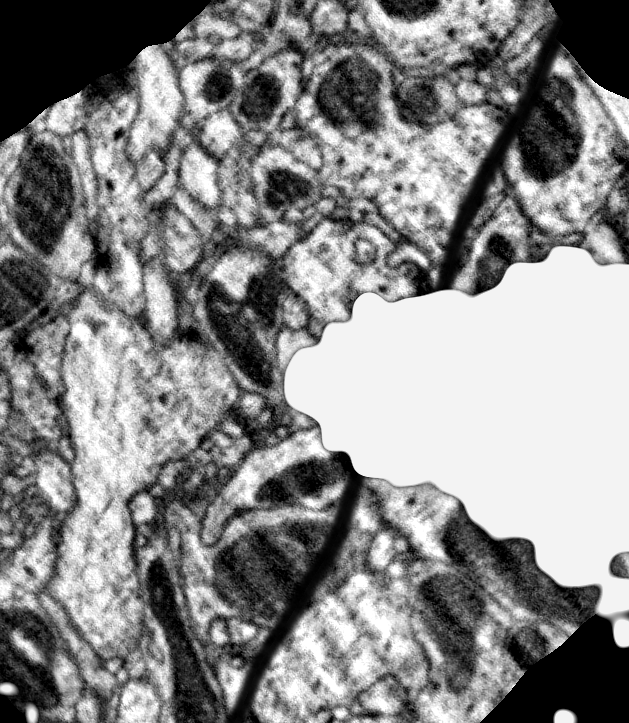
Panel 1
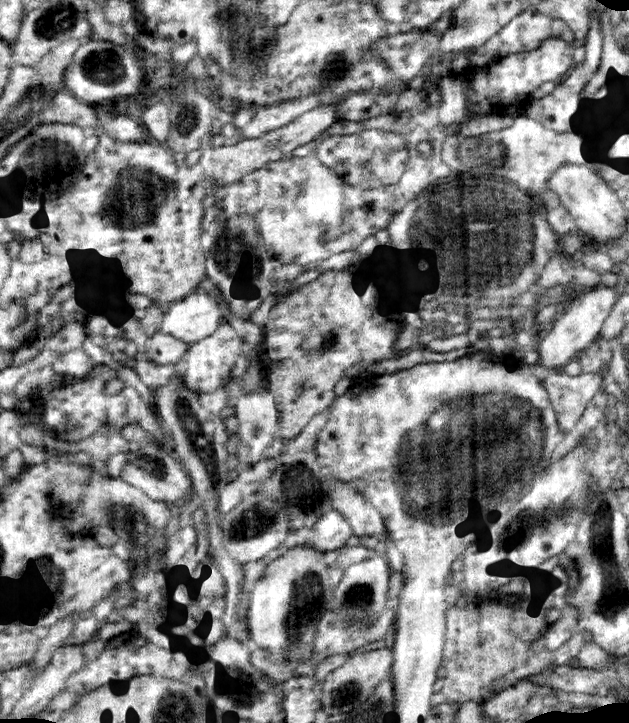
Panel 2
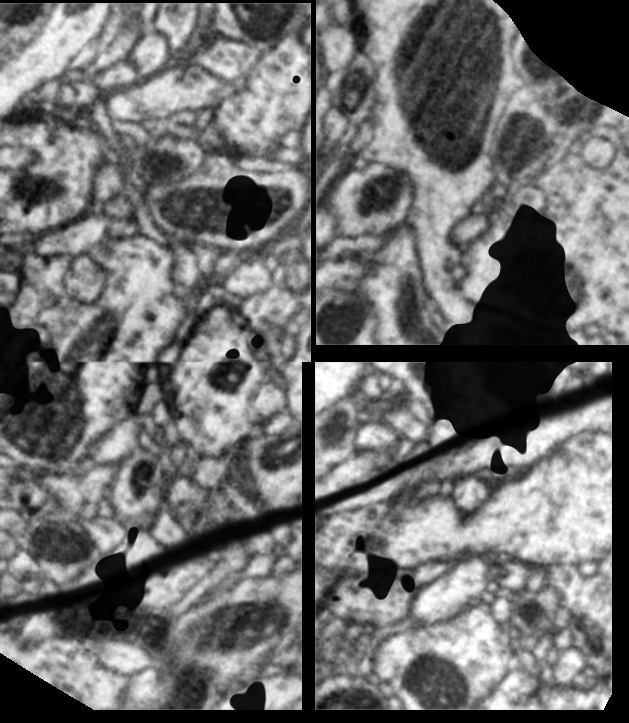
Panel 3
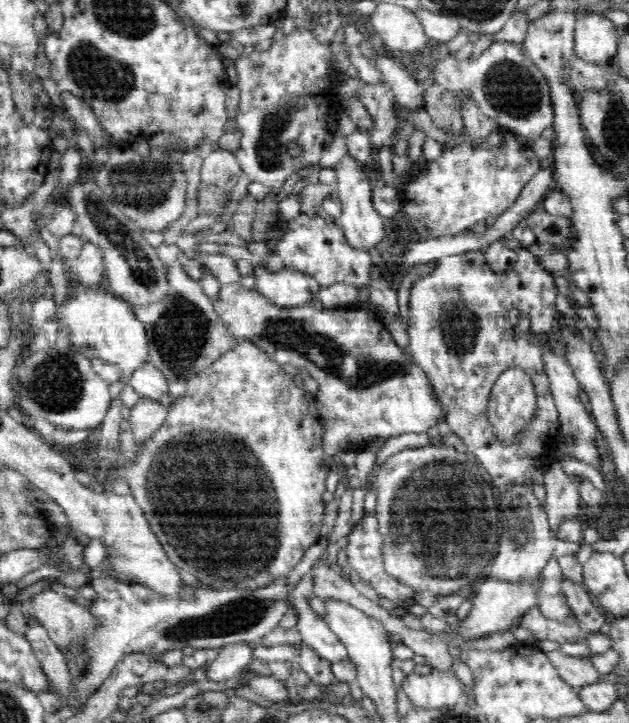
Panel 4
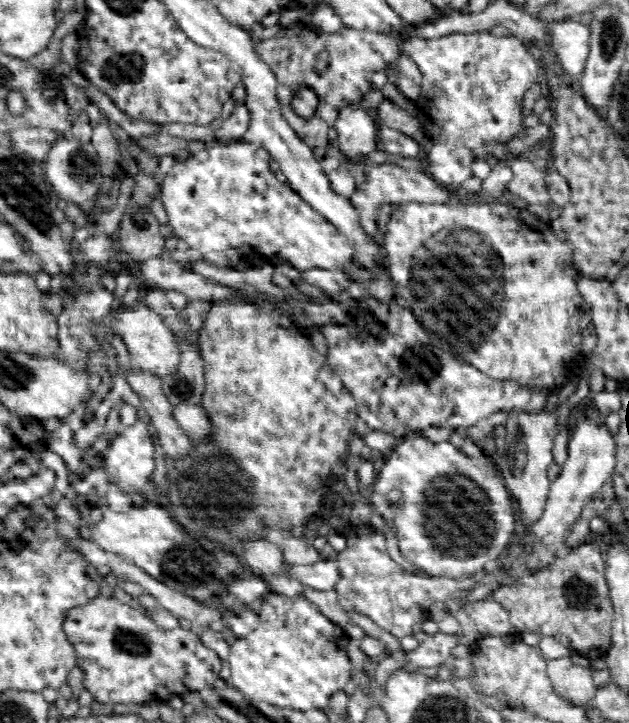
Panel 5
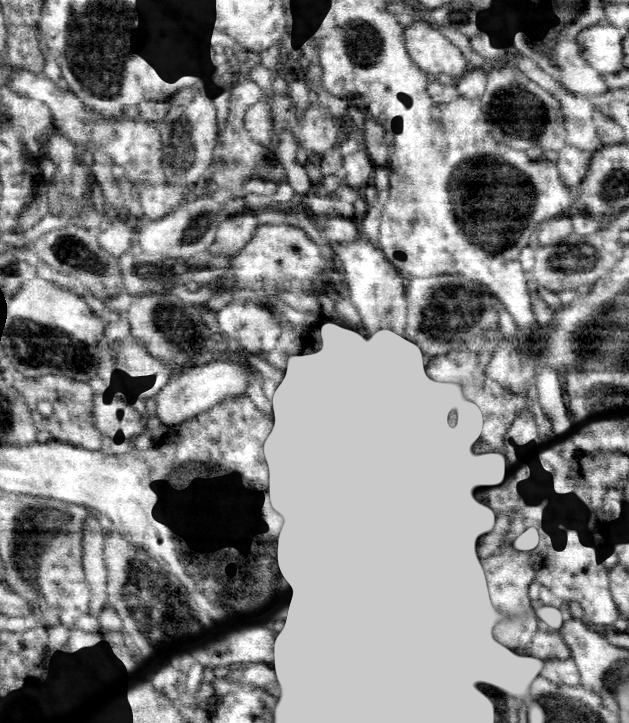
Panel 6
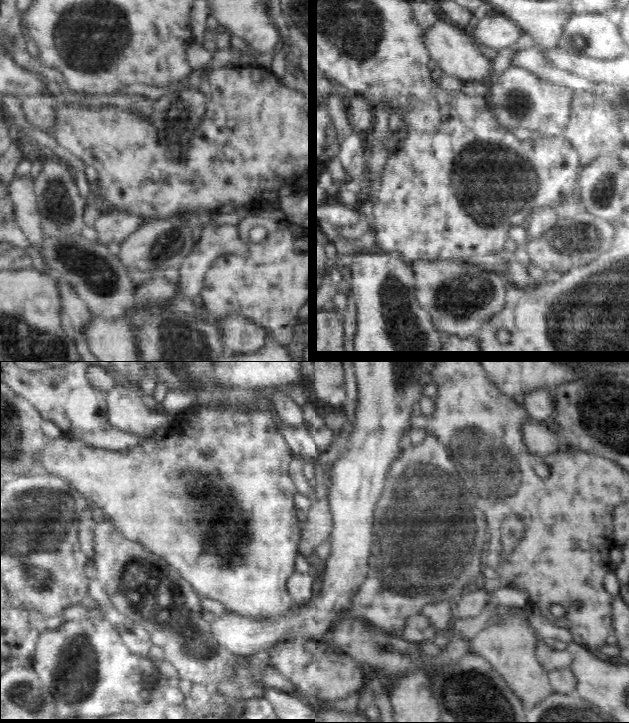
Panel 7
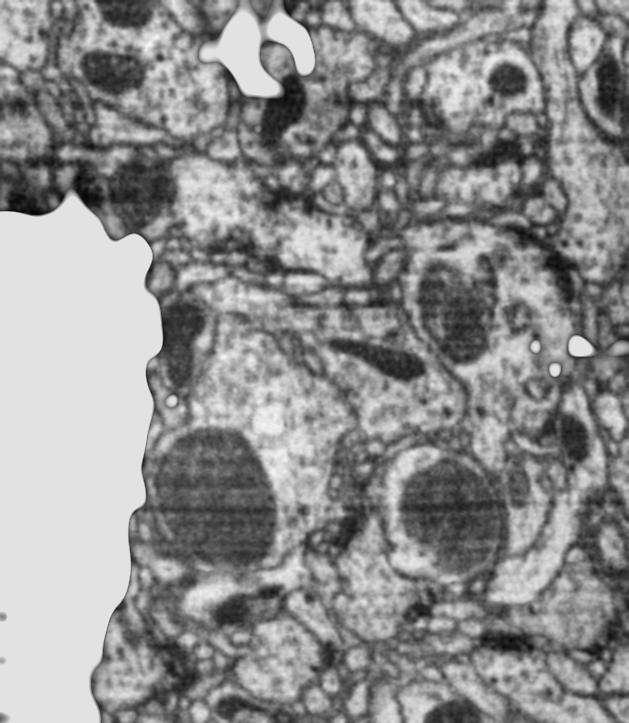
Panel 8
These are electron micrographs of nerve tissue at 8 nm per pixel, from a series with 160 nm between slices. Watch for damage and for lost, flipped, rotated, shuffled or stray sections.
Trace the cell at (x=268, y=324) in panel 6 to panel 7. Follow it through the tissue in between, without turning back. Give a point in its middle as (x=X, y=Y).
(x=241, y=336)

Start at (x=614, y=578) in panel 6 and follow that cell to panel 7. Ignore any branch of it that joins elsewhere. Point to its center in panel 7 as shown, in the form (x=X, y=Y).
(x=628, y=631)

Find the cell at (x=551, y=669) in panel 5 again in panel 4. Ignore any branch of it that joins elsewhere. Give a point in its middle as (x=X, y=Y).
(x=579, y=673)

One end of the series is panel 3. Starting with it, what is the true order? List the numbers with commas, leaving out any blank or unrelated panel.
3, 1, 7, 6, 2, 4, 8, 5

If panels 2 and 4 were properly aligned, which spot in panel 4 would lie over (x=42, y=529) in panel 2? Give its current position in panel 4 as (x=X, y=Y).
(x=156, y=84)

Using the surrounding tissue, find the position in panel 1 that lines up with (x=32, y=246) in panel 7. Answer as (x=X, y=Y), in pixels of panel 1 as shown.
(x=221, y=88)

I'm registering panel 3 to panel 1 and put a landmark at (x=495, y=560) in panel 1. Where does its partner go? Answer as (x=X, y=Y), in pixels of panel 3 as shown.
(x=462, y=111)

